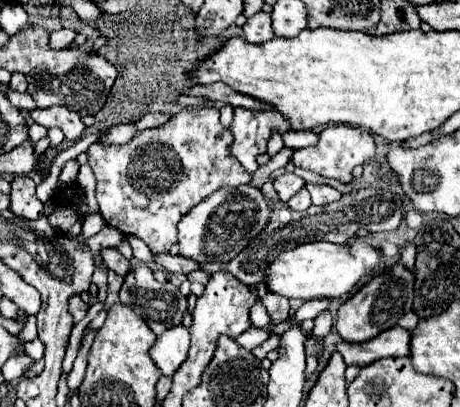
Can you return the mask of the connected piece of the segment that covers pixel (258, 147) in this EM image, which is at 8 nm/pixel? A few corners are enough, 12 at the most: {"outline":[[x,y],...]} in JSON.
{"outline":[[234,109],[232,157],[256,171],[270,131],[286,133],[278,111]]}

